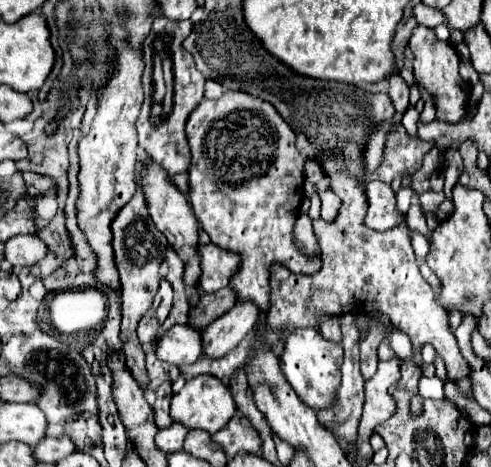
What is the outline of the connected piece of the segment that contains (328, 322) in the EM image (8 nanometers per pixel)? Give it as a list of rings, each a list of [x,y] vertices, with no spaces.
[[[323,316],[321,318],[321,334],[327,338],[327,340],[331,340],[331,342],[335,342],[335,344],[341,344],[341,330],[339,330],[339,318],[335,316]]]

